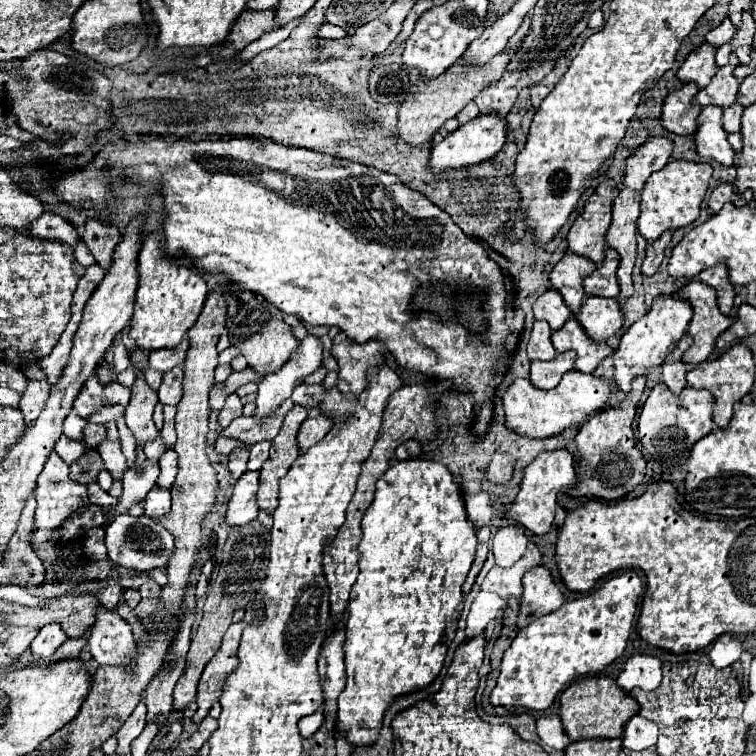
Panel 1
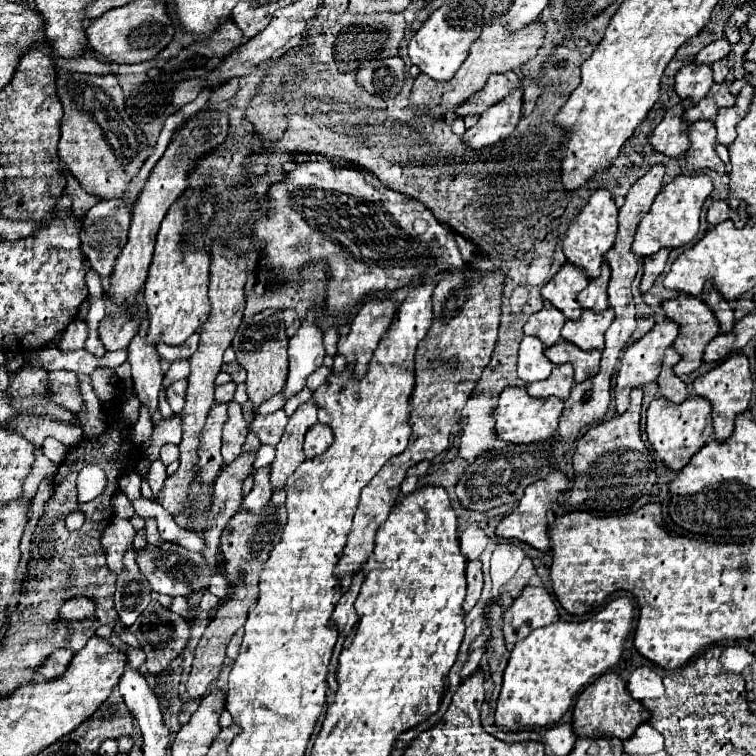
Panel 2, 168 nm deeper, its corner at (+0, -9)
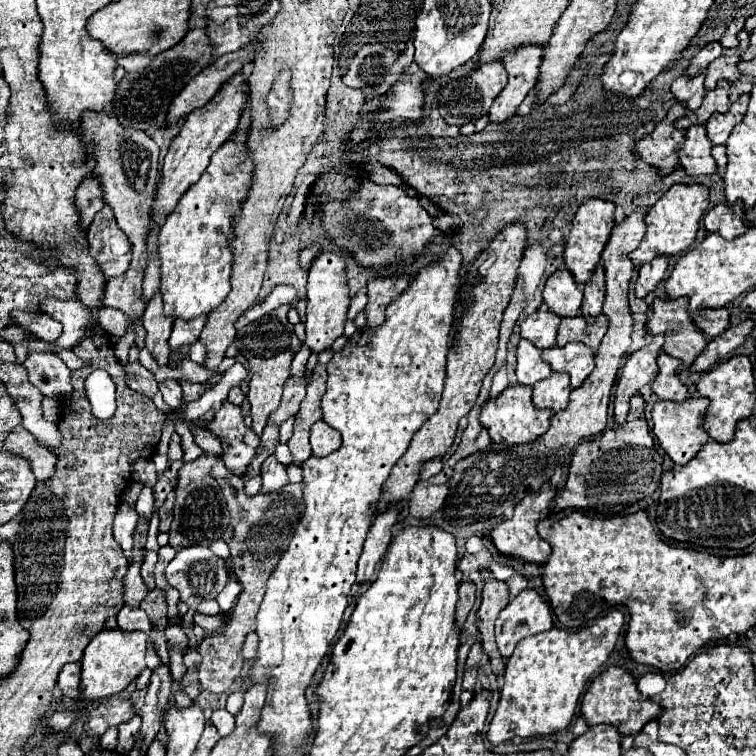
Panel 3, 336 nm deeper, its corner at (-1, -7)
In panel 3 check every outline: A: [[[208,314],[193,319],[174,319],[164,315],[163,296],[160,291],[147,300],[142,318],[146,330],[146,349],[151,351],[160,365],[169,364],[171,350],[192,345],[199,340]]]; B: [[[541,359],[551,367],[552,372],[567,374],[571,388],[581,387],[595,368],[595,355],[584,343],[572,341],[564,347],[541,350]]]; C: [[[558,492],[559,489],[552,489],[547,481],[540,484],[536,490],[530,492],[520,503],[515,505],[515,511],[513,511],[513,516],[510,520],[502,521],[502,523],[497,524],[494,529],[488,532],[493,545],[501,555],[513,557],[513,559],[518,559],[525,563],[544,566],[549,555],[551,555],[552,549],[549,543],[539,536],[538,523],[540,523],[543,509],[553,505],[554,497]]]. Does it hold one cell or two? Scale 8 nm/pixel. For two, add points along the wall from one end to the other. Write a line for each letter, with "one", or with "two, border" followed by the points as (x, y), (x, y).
A: two, border (174, 319), (167, 340), (171, 349)
B: one
C: one

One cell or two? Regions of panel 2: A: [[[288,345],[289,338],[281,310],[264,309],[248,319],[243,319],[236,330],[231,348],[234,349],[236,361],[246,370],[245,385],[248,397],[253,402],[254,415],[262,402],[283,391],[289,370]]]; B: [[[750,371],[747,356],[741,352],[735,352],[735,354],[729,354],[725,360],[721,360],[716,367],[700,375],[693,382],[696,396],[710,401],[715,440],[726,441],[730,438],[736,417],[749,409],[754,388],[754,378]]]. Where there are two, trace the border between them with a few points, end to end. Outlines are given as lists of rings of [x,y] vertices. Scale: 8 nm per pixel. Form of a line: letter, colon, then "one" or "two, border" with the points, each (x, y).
A: one
B: one

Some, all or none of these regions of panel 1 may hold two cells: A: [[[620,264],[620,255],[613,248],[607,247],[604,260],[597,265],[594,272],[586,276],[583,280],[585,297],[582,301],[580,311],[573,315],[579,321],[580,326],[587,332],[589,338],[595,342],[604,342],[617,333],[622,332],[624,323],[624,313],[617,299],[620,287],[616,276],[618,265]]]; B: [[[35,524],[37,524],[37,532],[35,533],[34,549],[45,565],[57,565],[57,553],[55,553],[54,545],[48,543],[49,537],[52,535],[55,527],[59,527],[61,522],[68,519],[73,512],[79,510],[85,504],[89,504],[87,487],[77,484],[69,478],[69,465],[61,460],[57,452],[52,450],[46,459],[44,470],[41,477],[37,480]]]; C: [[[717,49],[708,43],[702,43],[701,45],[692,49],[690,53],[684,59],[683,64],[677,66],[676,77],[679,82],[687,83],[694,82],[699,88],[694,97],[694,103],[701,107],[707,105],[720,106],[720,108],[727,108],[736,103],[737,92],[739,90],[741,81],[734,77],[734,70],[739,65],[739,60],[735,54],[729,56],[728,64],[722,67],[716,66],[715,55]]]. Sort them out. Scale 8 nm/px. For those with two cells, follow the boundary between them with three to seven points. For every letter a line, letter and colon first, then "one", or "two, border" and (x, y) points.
A: two, border (585, 295), (601, 296), (616, 298)
B: one
C: two, border (718, 66), (709, 82), (699, 89)

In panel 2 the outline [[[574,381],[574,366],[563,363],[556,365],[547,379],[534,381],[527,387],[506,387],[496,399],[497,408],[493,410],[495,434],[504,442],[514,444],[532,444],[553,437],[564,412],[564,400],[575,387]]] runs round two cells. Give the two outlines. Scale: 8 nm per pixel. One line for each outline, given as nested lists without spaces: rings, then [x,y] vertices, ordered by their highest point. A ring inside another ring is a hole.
[[[563,363],[556,365],[547,379],[527,384],[527,393],[537,399],[554,396],[565,400],[575,387],[574,381],[574,366],[571,366],[571,363]]]
[[[506,387],[502,390],[499,398],[497,400],[497,408],[493,410],[493,417],[495,419],[495,434],[498,438],[503,439],[504,442],[514,443],[514,444],[532,444],[536,442],[545,441],[550,439],[558,431],[559,420],[561,420],[561,415],[564,412],[564,400],[559,399],[559,397],[546,397],[546,399],[537,399],[530,396],[527,393],[527,387]]]

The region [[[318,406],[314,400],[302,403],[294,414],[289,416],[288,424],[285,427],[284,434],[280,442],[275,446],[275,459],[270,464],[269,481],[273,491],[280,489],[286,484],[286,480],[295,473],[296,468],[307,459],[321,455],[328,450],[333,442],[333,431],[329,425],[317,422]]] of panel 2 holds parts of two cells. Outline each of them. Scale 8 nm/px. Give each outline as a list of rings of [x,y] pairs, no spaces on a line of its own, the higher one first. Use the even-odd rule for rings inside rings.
[[[309,400],[289,416],[284,434],[275,446],[274,462],[269,468],[269,481],[273,491],[283,487],[296,468],[307,460],[303,451],[304,438],[308,428],[317,423],[317,412],[318,406],[314,404],[314,400]]]
[[[317,422],[305,434],[303,451],[307,459],[321,455],[333,442],[333,431],[329,425]]]

